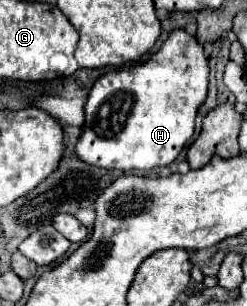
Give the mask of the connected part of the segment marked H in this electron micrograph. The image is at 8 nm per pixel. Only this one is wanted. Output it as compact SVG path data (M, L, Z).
M176 28L168 34L162 48L152 54L146 64L136 64L132 68L112 70L96 80L88 94L86 102L86 124L84 132L76 144L76 154L80 160L100 168L118 168L118 170L154 170L168 166L176 160L184 144L194 134L194 122L200 104L208 94L208 58L204 46L196 36L188 34L182 28Z

